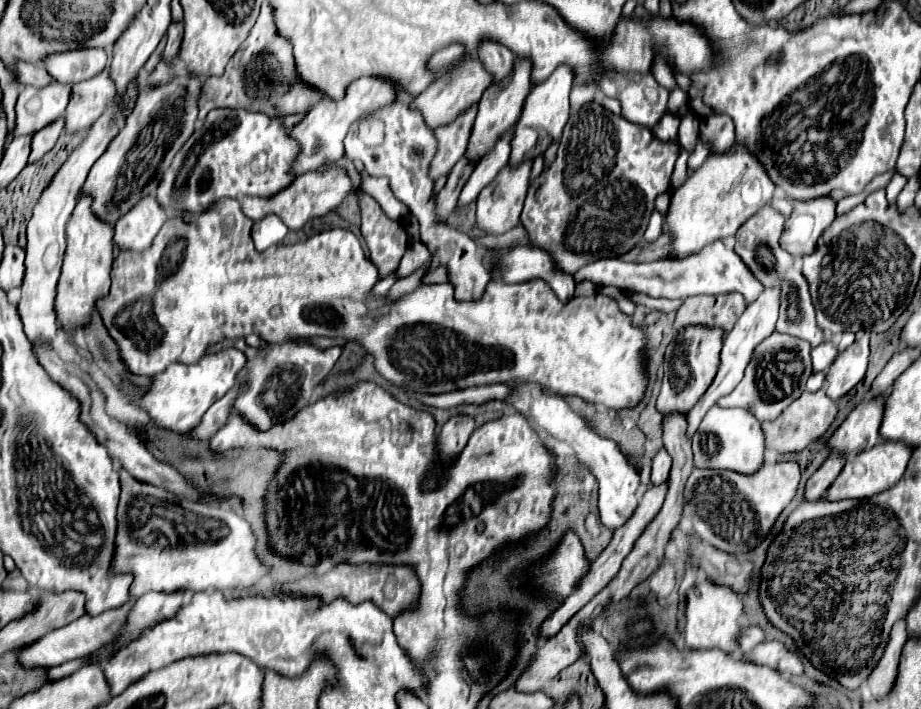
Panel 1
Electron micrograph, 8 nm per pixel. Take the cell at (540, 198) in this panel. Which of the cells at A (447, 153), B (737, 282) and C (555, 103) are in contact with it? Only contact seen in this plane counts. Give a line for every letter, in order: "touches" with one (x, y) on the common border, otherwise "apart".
A: apart
B: touches (596, 260)
C: touches (564, 126)

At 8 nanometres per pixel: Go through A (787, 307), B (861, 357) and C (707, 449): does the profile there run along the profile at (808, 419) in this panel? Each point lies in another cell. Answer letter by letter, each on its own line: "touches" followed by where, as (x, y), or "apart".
A: apart
B: touches (828, 395)
C: touches (764, 437)

